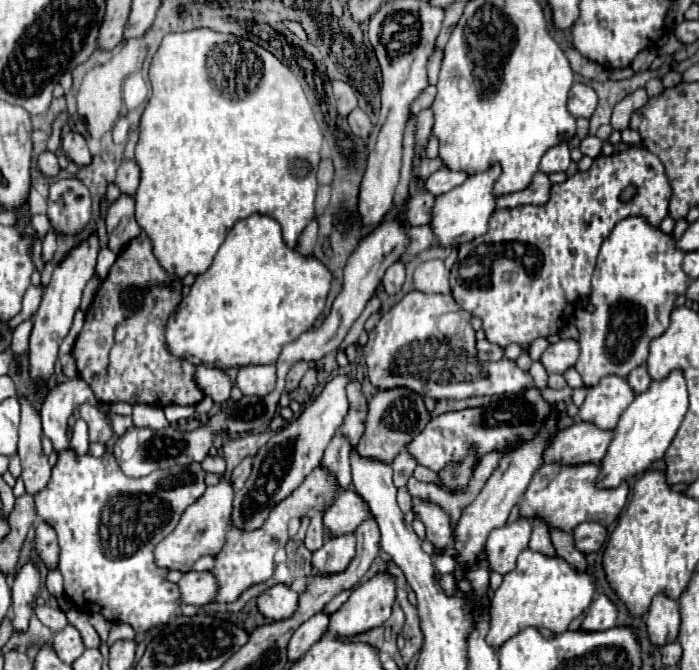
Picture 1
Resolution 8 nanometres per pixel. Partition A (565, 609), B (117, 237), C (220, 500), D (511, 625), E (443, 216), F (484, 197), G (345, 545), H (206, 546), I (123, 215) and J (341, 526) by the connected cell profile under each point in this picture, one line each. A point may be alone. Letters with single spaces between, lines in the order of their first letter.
A D
B I
C H
E F
G
J

